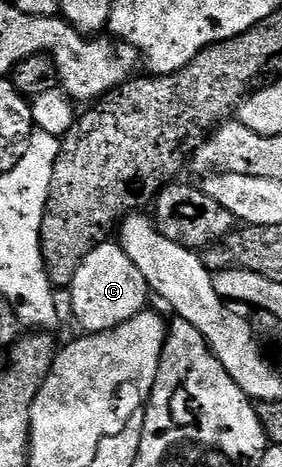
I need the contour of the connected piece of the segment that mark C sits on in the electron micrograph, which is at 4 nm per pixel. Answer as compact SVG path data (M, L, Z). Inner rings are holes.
M116 241L98 245L93 251L86 253L86 257L80 262L74 273L74 281L70 290L74 301L72 317L75 326L80 326L79 330L84 333L109 331L122 325L126 321L130 321L130 317L134 317L140 311L145 310L149 306L148 299L150 300L146 277L142 277L142 273L138 273L138 265L134 265L134 261L130 261L130 257L126 257L126 253Z

